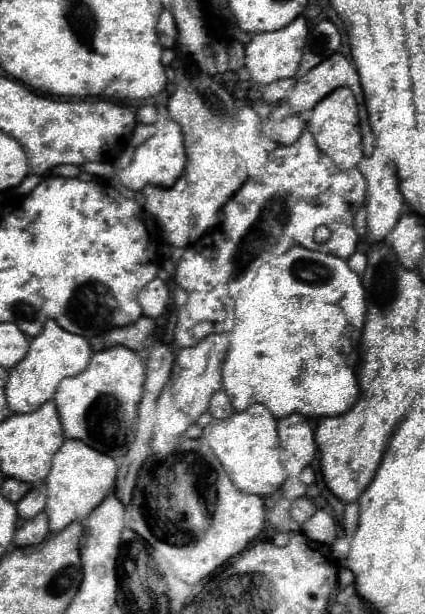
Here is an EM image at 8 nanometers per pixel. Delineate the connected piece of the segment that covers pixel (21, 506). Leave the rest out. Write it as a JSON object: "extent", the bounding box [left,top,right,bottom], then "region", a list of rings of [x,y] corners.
{"extent":[17,488,45,518],"region":[[[31,488],[21,502],[17,502],[17,514],[21,518],[33,518],[37,512],[45,508],[45,492],[39,488]]]}

